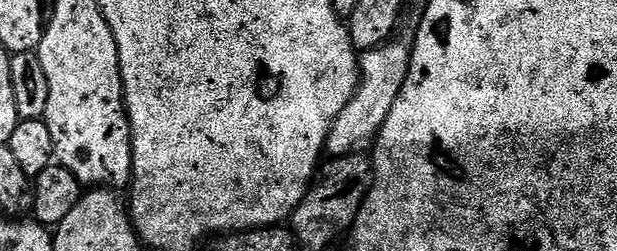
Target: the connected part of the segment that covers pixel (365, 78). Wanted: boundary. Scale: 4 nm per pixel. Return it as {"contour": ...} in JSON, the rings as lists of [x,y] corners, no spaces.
{"contour":[[[407,36],[390,39],[382,46],[364,51],[359,58],[361,80],[356,95],[348,101],[336,118],[326,142],[326,153],[330,157],[341,157],[354,153],[367,140],[372,141],[394,107],[399,92],[405,83],[410,68],[412,39]]]}

